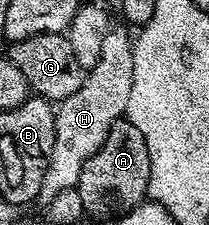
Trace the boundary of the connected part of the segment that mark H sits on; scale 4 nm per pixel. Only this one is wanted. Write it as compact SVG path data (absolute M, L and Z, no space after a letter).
M108 30L101 41L99 57L84 74L81 89L73 93L73 97L65 97L58 104L55 112L55 136L53 137L53 153L49 157L49 165L45 169L45 177L41 181L38 202L46 205L50 199L63 193L65 189L79 186L81 169L85 169L85 161L105 145L105 137L109 137L109 129L118 119L124 118L129 105L129 93L133 90L133 39L123 31Z

